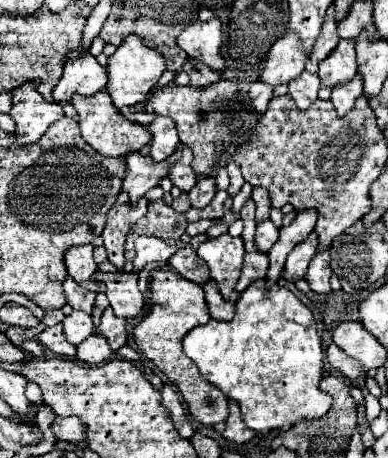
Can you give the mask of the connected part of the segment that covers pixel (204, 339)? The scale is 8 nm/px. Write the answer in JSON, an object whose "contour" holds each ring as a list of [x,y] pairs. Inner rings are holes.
{"contour":[[[266,280],[252,282],[240,294],[234,318],[230,322],[210,320],[208,324],[194,328],[184,336],[182,348],[184,354],[198,366],[204,380],[220,388],[226,398],[238,402],[244,424],[254,432],[268,432],[274,428],[294,426],[302,420],[316,420],[322,418],[332,406],[332,396],[318,388],[324,352],[312,312],[290,290],[278,284],[268,290]]]}

